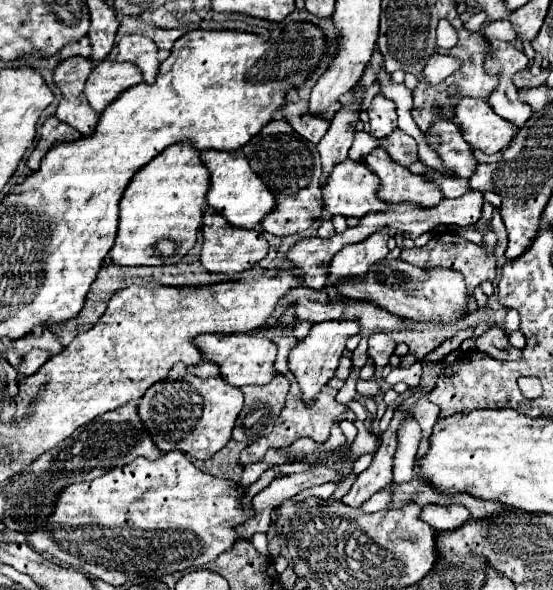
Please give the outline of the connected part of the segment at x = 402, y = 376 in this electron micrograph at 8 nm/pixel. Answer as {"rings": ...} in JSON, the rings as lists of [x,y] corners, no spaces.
{"rings":[[[413,362],[411,366],[401,366],[401,368],[393,368],[389,372],[389,376],[385,378],[387,384],[397,384],[397,382],[405,382],[409,386],[417,386],[419,384],[419,378],[421,378],[421,362]]]}

